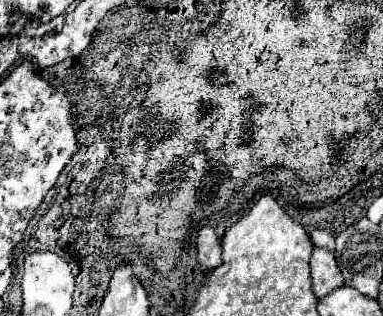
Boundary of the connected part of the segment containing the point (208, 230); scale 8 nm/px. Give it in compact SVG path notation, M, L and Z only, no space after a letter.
M204 227L198 235L198 243L196 243L196 249L198 249L198 261L200 265L208 271L216 269L222 265L222 247L218 243L218 237L214 233L212 227Z

